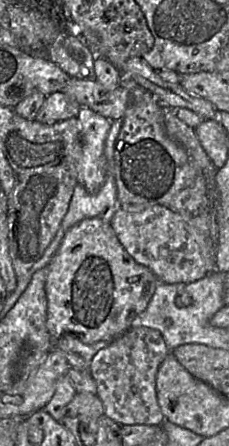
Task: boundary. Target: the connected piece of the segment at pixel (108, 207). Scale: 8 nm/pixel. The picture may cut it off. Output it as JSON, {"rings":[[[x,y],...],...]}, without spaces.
{"rings":[[[122,120],[111,121],[110,130],[104,144],[104,155],[107,159],[106,177],[100,190],[97,193],[91,194],[87,192],[86,189],[81,184],[77,184],[75,186],[67,213],[65,214],[59,226],[59,229],[57,230],[49,246],[44,251],[42,257],[36,263],[34,263],[33,273],[41,268],[44,268],[45,266],[48,266],[53,255],[57,251],[64,235],[72,226],[82,221],[83,219],[100,217],[100,216],[109,221],[115,208],[118,207],[117,188],[116,188],[116,183],[114,178],[114,147],[115,147],[115,141],[119,135],[121,127],[122,127]]]}

